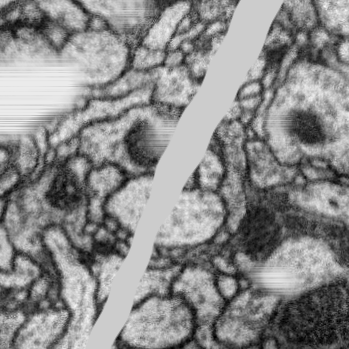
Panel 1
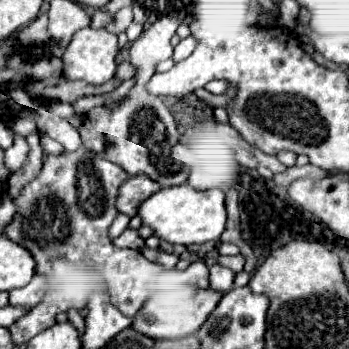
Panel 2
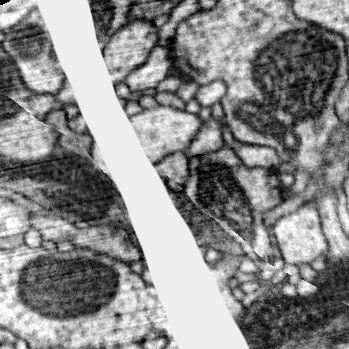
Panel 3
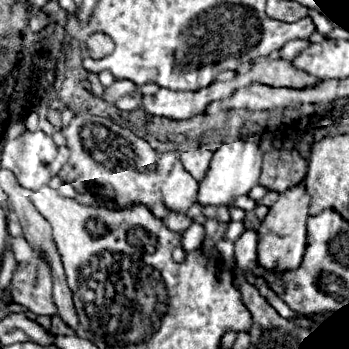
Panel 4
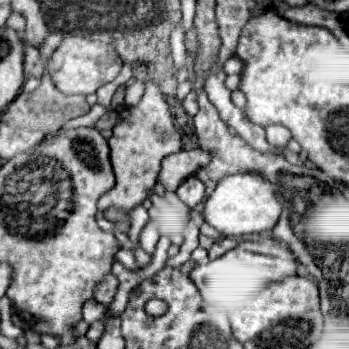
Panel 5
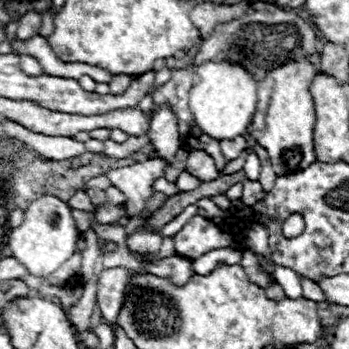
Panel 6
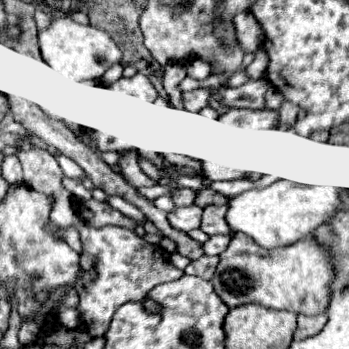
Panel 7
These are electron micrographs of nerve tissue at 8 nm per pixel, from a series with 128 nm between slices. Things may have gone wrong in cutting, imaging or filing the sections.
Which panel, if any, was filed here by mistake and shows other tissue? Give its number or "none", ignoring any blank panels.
none

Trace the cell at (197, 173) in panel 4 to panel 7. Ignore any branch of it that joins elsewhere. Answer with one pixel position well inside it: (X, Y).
(186, 218)

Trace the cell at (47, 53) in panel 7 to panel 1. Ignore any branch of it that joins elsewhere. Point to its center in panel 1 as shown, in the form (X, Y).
(98, 57)

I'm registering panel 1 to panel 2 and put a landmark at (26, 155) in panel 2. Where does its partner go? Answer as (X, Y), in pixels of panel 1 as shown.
(12, 149)

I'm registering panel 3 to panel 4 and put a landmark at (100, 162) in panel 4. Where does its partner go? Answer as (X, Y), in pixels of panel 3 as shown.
(240, 201)

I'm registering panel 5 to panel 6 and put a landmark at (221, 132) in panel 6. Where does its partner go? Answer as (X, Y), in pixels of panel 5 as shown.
(228, 207)

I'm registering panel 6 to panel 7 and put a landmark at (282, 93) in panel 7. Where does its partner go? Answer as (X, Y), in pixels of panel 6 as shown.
(149, 64)

